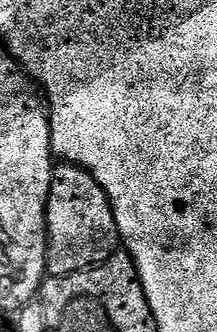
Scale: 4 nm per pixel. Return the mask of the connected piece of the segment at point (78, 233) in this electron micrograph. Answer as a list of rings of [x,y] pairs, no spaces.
[[[62,163],[53,169],[53,181],[45,211],[49,237],[49,276],[66,276],[103,264],[118,251],[117,223],[111,202],[95,178],[76,164]]]

